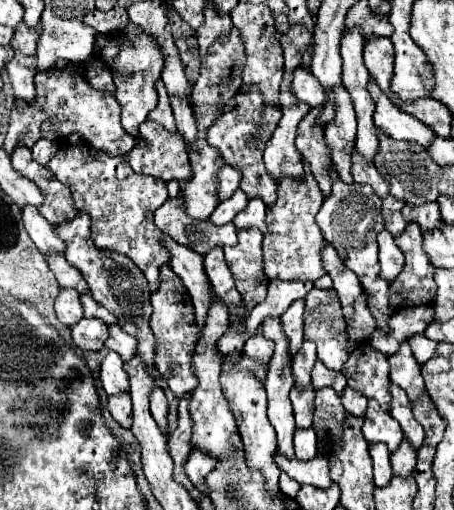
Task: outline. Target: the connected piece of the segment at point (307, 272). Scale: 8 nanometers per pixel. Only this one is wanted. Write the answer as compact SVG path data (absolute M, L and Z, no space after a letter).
M304 161L306 177L302 181L282 181L278 185L278 201L266 213L268 233L264 235L262 249L264 249L264 273L268 279L282 279L282 281L316 281L318 277L326 275L322 269L322 249L326 247L324 235L316 225L314 217L324 203L322 191L314 177L310 177L310 165Z

